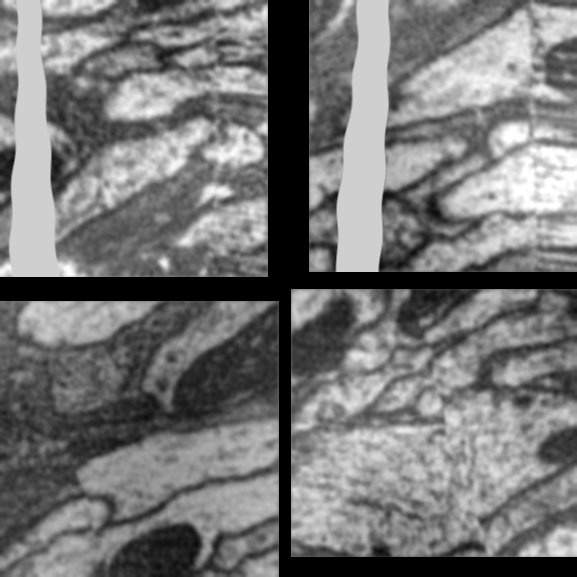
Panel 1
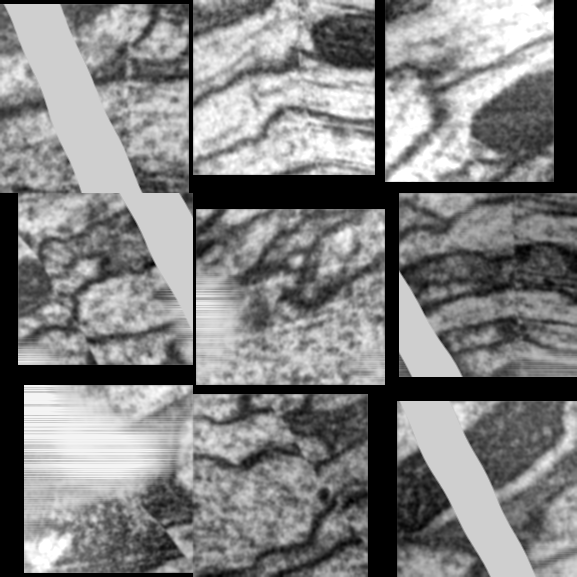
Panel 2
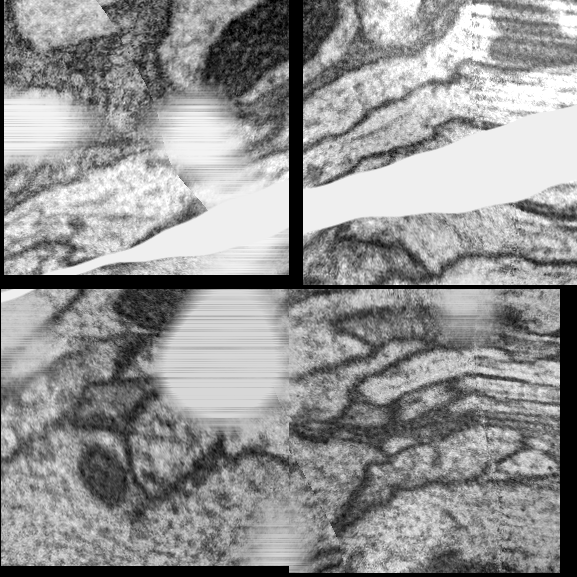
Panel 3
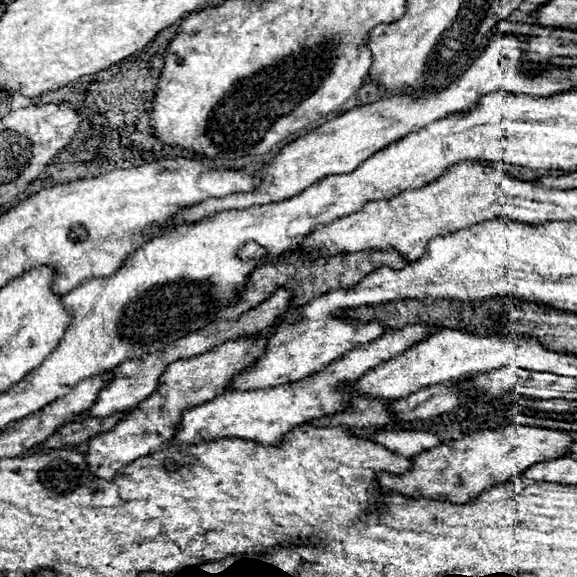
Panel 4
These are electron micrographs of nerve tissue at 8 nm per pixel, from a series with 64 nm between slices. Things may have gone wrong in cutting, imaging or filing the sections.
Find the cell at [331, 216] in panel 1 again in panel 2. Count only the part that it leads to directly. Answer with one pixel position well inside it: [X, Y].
[126, 247]

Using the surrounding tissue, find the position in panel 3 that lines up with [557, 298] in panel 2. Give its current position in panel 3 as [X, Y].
[511, 353]

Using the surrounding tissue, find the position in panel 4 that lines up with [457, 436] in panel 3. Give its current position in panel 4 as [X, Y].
[483, 437]

